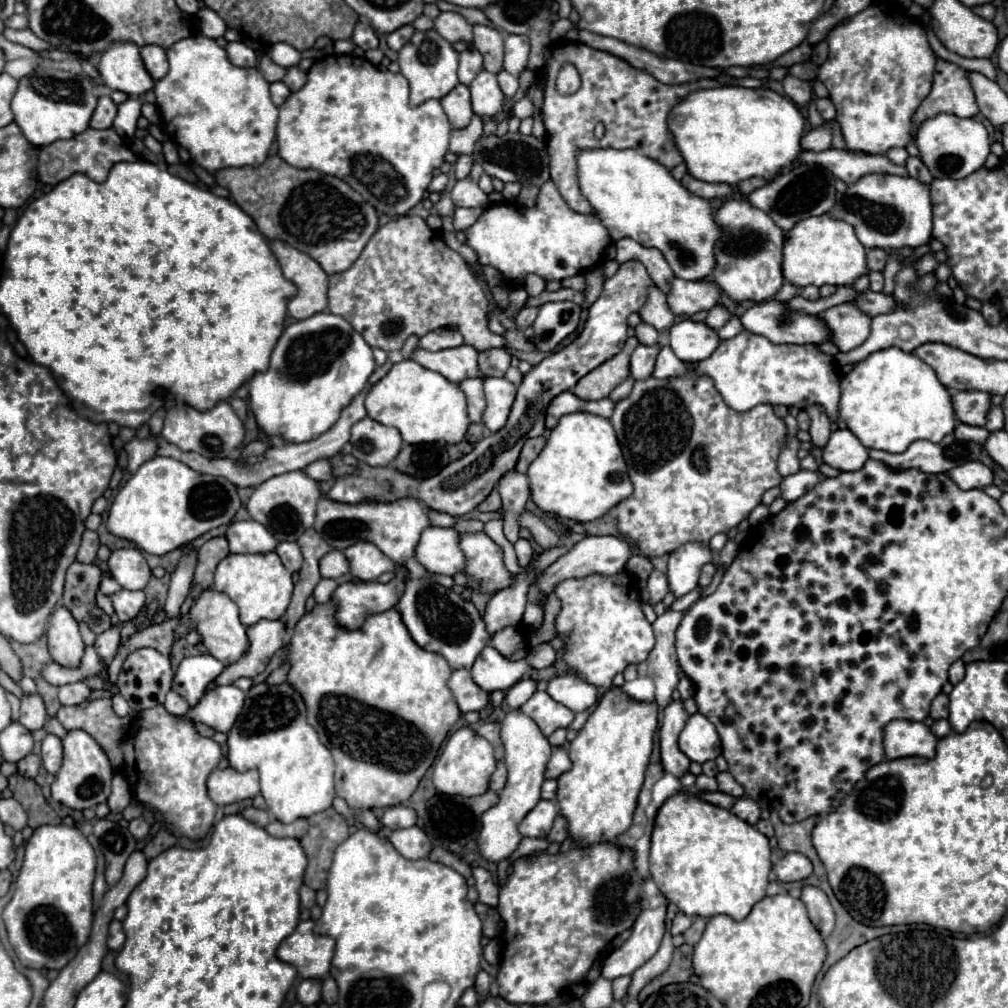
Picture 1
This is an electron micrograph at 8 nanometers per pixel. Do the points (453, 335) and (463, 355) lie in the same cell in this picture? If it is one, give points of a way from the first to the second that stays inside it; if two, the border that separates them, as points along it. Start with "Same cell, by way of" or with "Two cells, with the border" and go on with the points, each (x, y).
Two cells, with the border (416, 349), (426, 349), (430, 352), (439, 352), (440, 350), (447, 350), (448, 348), (457, 348), (458, 346), (462, 346), (462, 344), (464, 344)

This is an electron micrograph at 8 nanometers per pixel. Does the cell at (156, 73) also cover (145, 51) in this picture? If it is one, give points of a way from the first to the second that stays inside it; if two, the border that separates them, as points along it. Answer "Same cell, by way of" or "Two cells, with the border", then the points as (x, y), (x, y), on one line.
Same cell, by way of (150, 62)

